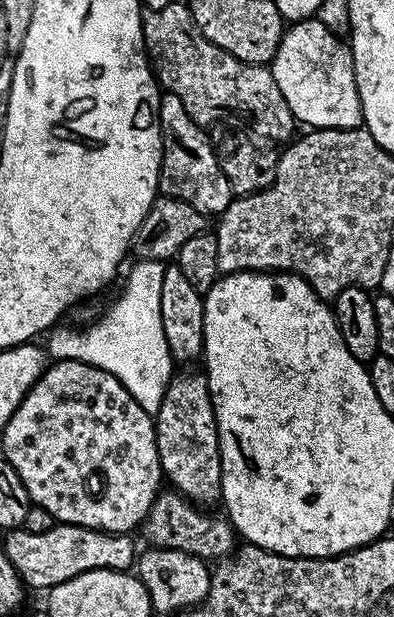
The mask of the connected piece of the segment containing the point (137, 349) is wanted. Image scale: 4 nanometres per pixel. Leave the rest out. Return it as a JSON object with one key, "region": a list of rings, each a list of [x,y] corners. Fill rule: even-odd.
{"region":[[[140,259],[134,263],[123,284],[123,293],[96,324],[89,325],[84,332],[56,327],[46,337],[45,351],[52,361],[85,362],[113,374],[146,412],[154,414],[173,375],[165,330],[161,330],[161,281],[165,278],[165,264],[161,260]]]}

